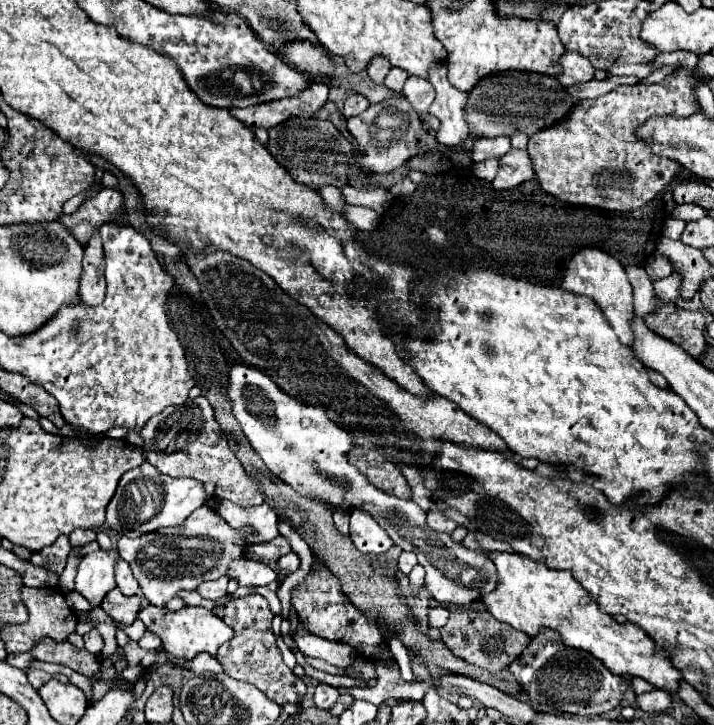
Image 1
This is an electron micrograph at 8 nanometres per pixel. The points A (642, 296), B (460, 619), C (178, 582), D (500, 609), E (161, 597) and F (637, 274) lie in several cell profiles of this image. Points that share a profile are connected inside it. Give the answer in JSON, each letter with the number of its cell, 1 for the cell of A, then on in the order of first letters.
{"A":1,"B":2,"C":3,"D":4,"E":3,"F":1}

